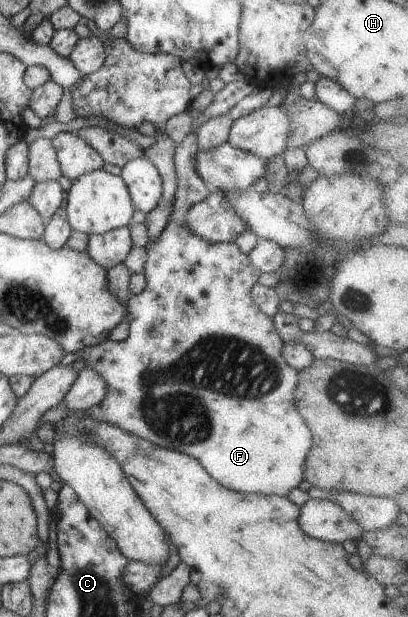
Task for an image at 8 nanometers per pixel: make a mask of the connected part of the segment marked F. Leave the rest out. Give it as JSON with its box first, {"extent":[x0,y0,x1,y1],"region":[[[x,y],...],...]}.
{"extent":[79,78,313,497],"region":[[[241,78],[236,82],[227,84],[221,92],[214,94],[213,103],[204,112],[201,112],[202,114],[197,120],[194,120],[193,131],[176,146],[174,160],[177,172],[177,192],[172,206],[173,212],[169,217],[167,227],[158,240],[156,242],[150,241],[148,246],[145,247],[148,258],[142,274],[145,276],[146,286],[139,295],[132,295],[126,304],[128,316],[125,321],[129,323],[129,336],[123,342],[107,340],[98,346],[88,347],[79,356],[79,358],[87,362],[88,369],[95,370],[95,372],[102,376],[108,389],[103,402],[99,403],[98,406],[93,406],[93,409],[83,412],[82,415],[84,417],[89,415],[92,418],[106,421],[156,446],[195,457],[201,462],[201,466],[207,470],[209,476],[215,478],[221,486],[235,490],[235,492],[287,497],[289,492],[293,488],[298,487],[304,478],[304,462],[307,454],[309,454],[309,450],[311,450],[311,446],[313,446],[313,437],[311,430],[305,424],[305,420],[299,414],[299,410],[295,408],[294,390],[298,383],[298,372],[295,368],[289,366],[285,358],[283,358],[283,342],[281,336],[275,330],[275,324],[273,324],[274,318],[263,314],[255,306],[250,296],[250,291],[257,283],[261,272],[257,271],[250,264],[248,256],[243,254],[234,243],[206,242],[204,239],[198,238],[193,232],[190,232],[183,224],[184,215],[189,211],[189,208],[207,199],[212,190],[196,172],[195,158],[198,154],[198,145],[194,132],[207,120],[227,114],[237,102],[240,102],[255,90],[255,87]]]}

